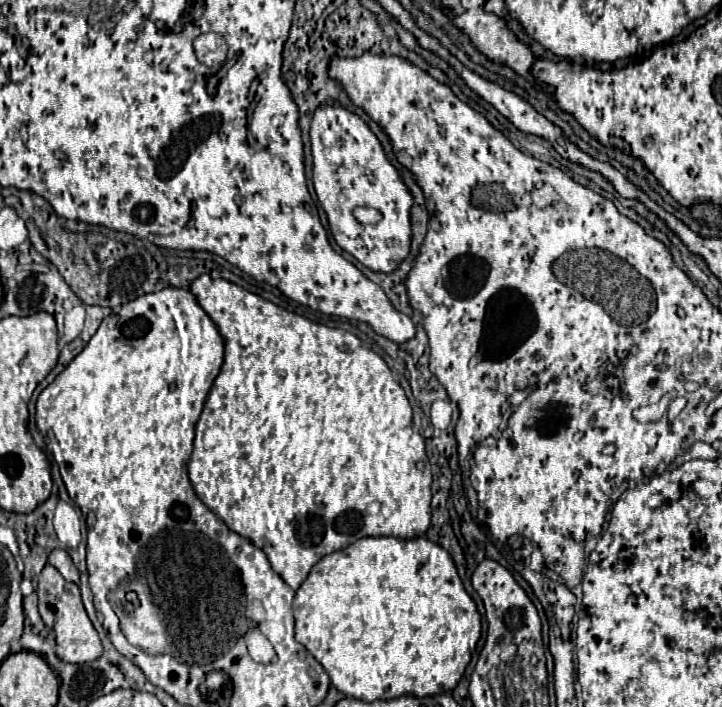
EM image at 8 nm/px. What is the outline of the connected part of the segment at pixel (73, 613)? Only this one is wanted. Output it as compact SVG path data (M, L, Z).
M46 564L42 574L38 576L38 608L43 622L54 630L56 636L54 652L58 654L58 658L62 658L64 662L84 664L98 660L102 656L102 642L84 610L78 586L74 582L66 582L60 576L60 572L50 564Z

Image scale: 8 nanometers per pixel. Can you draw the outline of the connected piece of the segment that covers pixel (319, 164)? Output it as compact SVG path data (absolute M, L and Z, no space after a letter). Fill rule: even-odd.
M322 104L312 118L310 126L310 140L312 140L312 152L314 152L314 188L320 206L324 208L330 224L330 232L336 240L336 244L350 252L358 262L368 266L374 272L392 272L398 268L398 264L408 256L410 250L410 208L412 208L412 196L404 182L398 176L398 170L388 162L378 138L370 132L366 122L358 118L356 114L348 112L340 104ZM356 206L370 206L382 212L382 222L374 226L358 224L354 218Z

